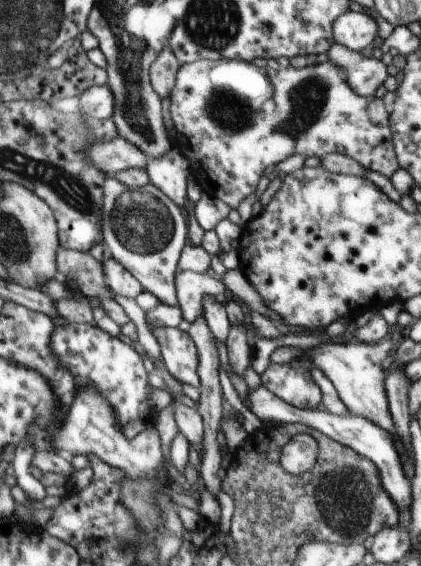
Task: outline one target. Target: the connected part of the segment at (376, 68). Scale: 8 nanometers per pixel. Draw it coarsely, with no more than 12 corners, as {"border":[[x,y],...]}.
{"border":[[336,42],[328,60],[345,70],[351,90],[375,96],[389,77],[381,60]]}

